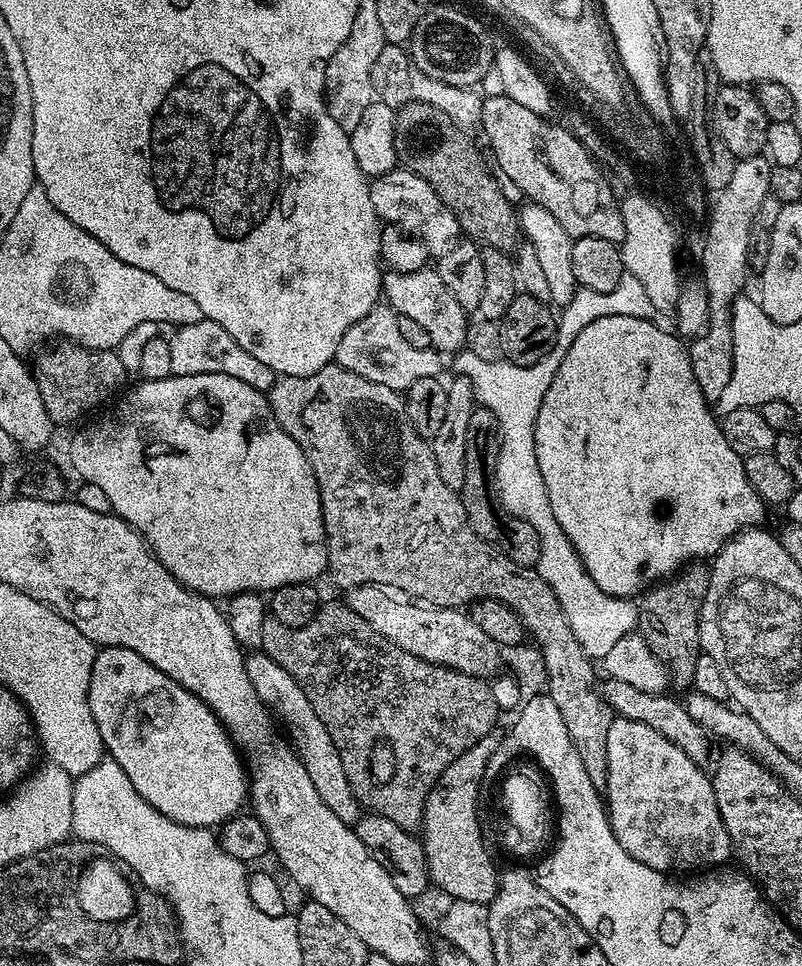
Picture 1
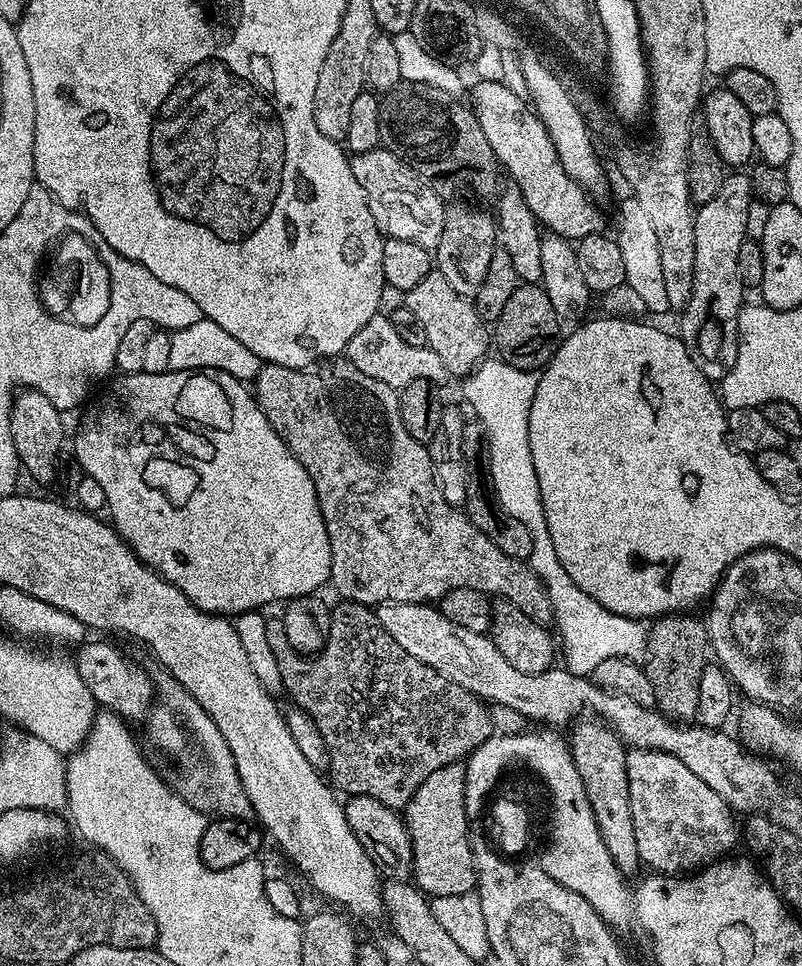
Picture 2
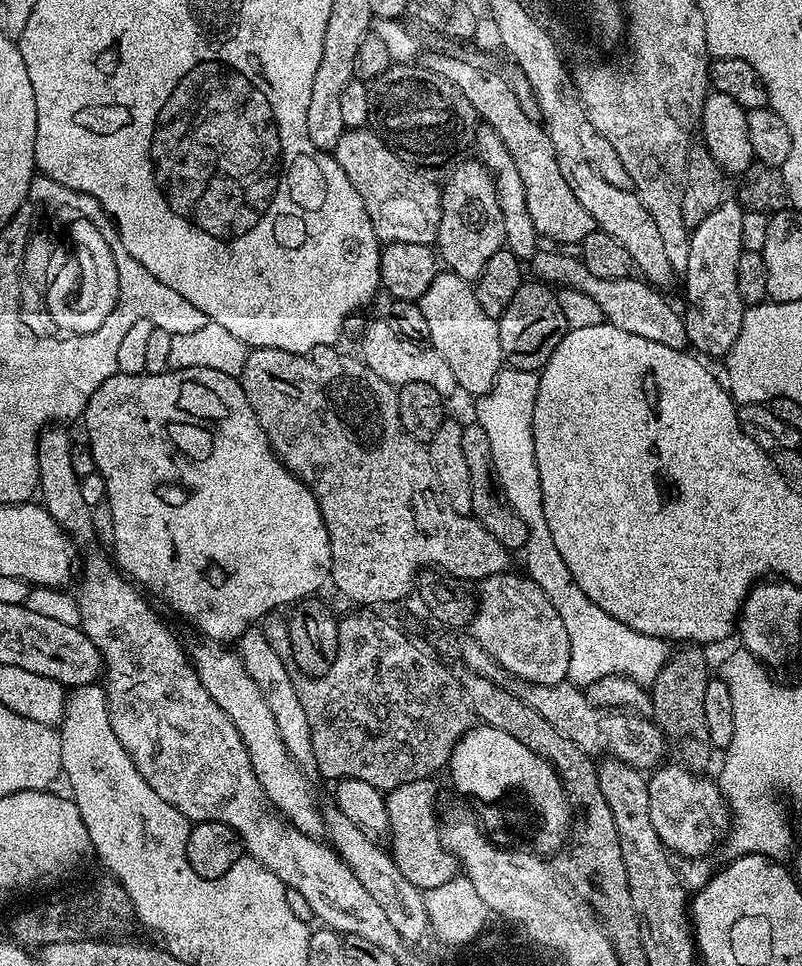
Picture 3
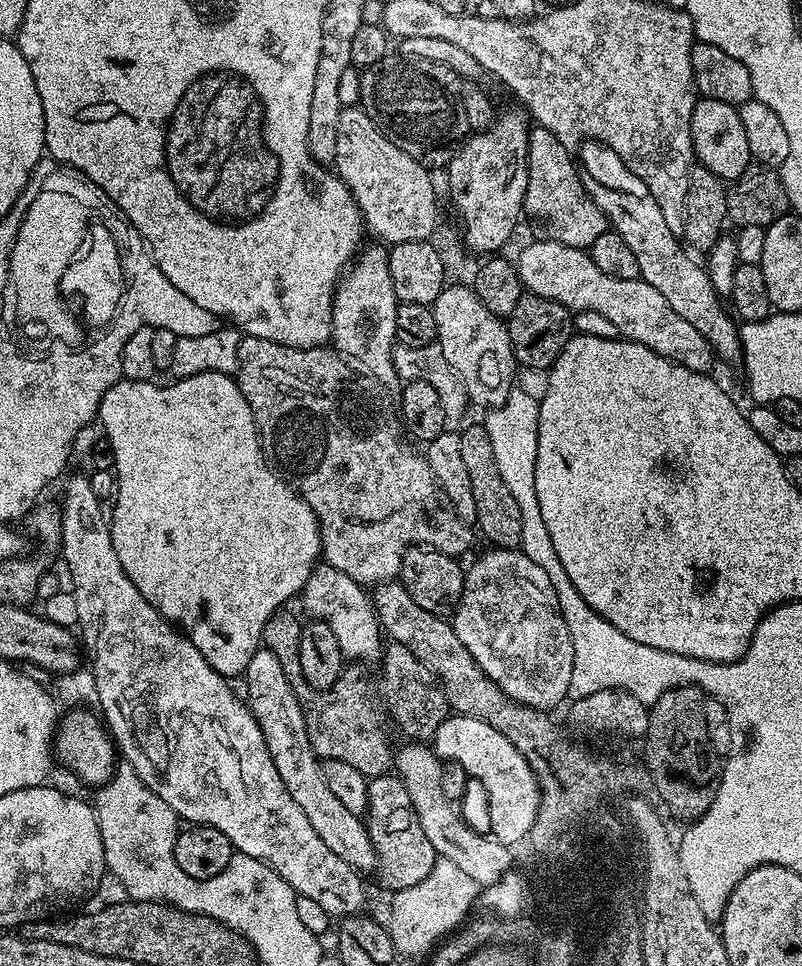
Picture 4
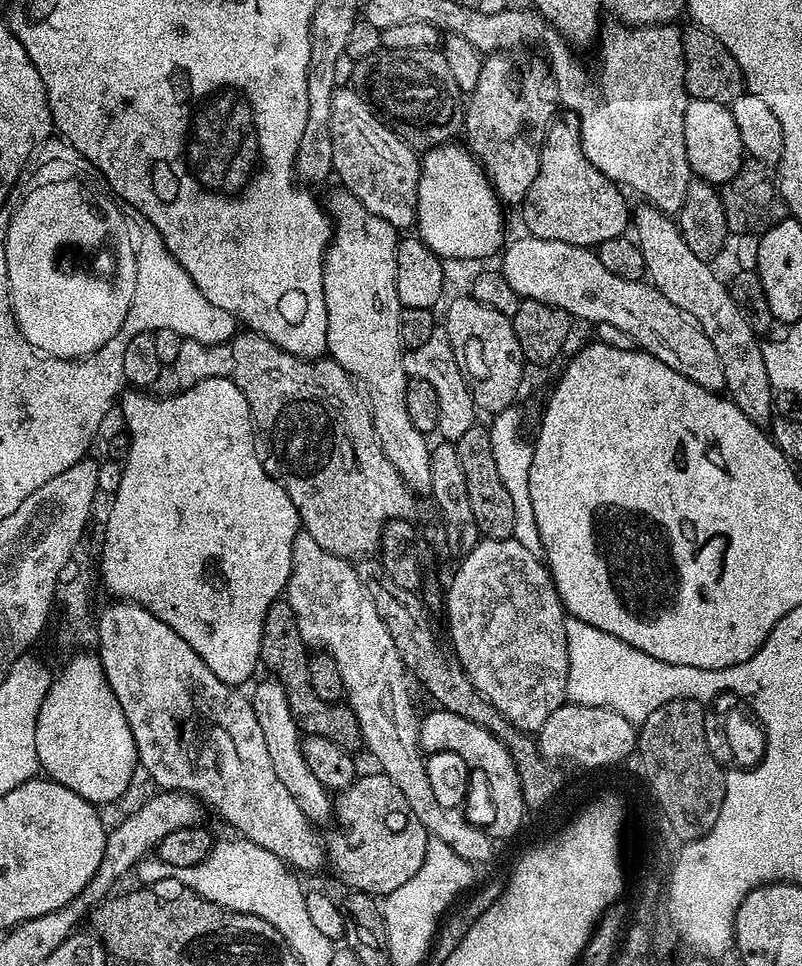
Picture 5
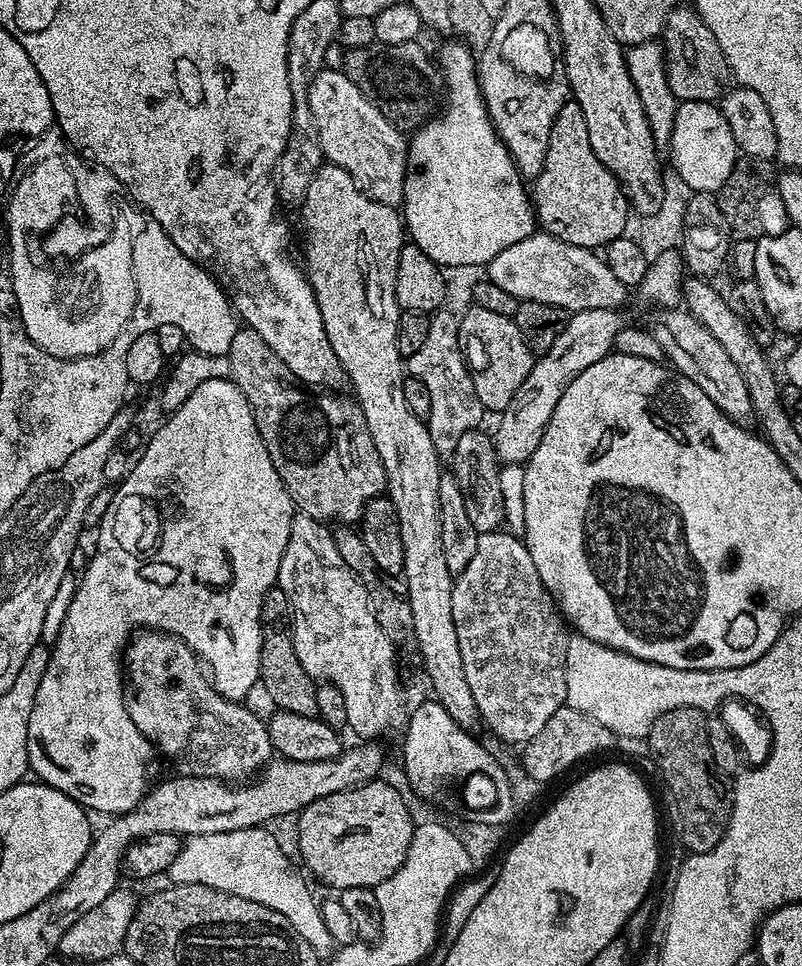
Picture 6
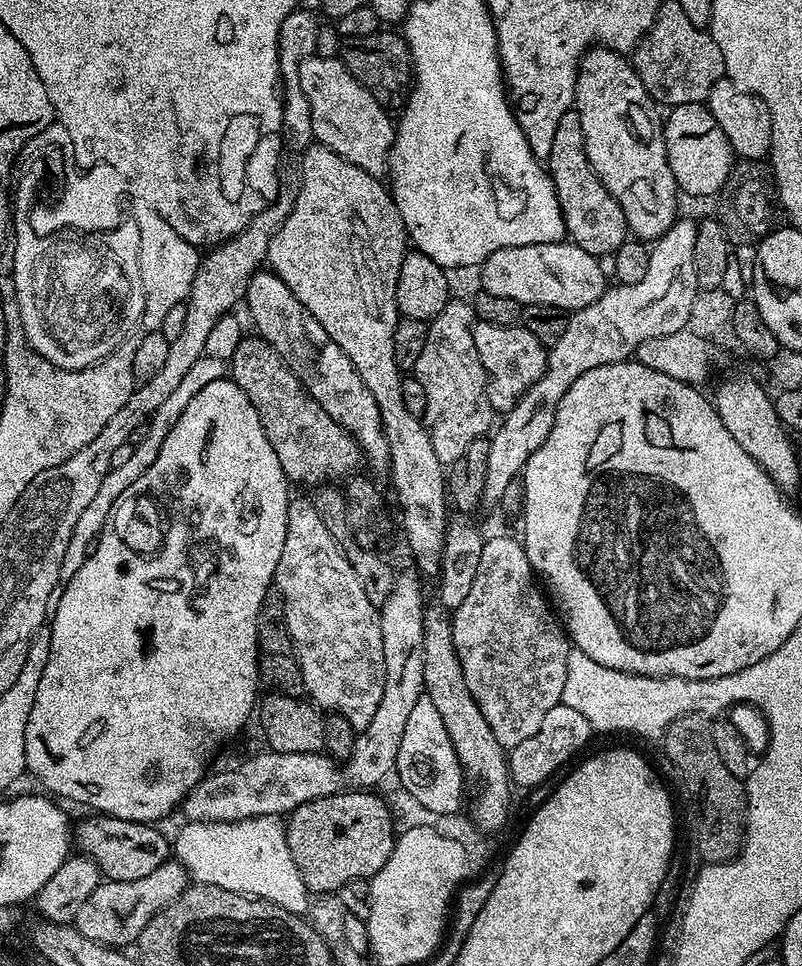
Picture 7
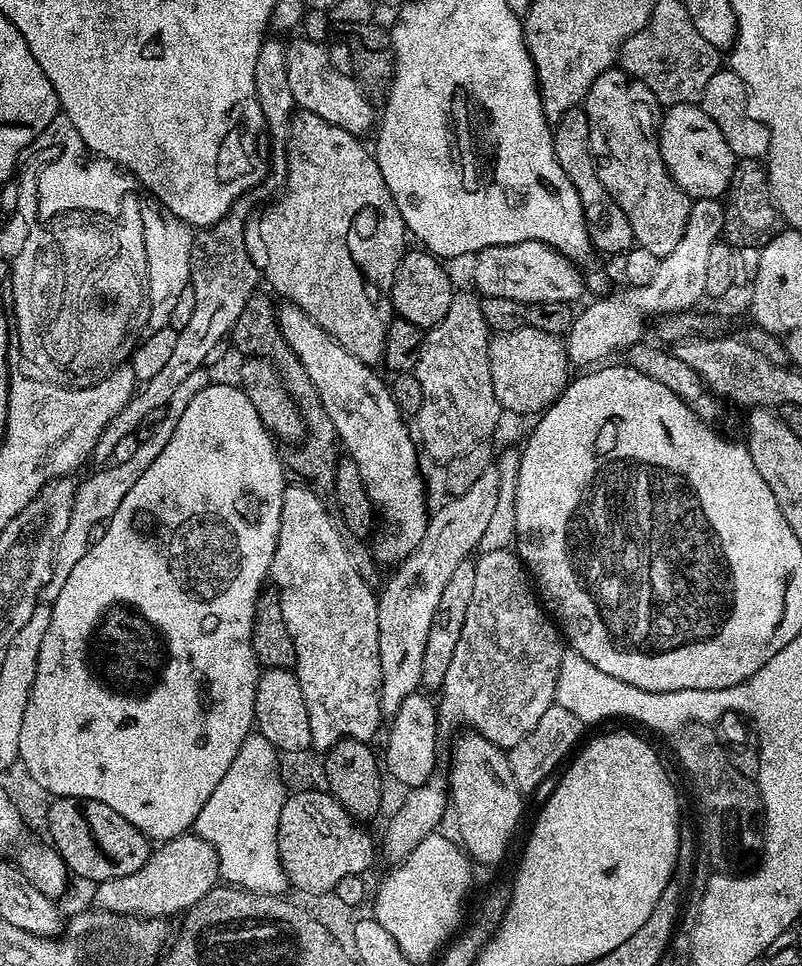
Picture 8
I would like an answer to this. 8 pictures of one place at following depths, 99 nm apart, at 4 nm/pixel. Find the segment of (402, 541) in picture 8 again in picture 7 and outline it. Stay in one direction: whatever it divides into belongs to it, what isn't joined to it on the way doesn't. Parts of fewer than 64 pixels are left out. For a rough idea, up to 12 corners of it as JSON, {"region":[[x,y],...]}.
{"region":[[271,270],[249,279],[253,329],[387,469],[378,402],[342,346]]}

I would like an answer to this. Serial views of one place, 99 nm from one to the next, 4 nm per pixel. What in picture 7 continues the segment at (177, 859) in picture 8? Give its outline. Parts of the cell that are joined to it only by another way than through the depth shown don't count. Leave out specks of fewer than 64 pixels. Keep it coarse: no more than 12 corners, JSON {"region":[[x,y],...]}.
{"region":[[169,858],[134,882],[104,880],[74,927],[109,948],[135,945],[146,922],[190,886]]}

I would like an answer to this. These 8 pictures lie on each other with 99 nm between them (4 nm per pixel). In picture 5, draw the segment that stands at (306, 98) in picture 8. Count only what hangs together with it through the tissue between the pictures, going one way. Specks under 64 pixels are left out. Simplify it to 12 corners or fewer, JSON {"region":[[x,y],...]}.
{"region":[[355,88],[330,102],[332,171],[371,216],[416,223],[421,157]]}

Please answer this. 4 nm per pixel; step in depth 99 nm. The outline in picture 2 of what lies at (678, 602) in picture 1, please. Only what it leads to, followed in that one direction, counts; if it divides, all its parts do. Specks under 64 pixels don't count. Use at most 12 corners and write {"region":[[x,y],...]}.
{"region":[[696,614],[651,621],[646,671],[656,708],[692,722],[710,660]]}

